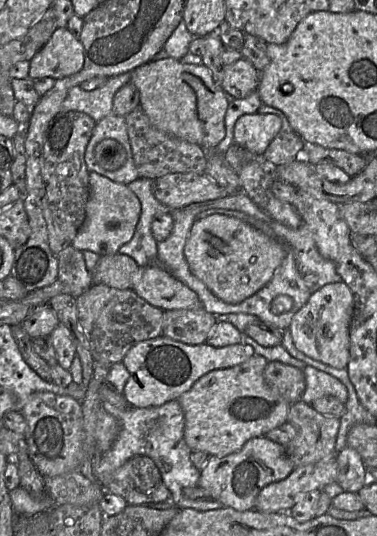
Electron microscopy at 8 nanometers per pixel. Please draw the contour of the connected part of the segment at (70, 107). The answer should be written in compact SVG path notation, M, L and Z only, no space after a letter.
M123 73L109 77L103 86L91 91L74 86L68 91L60 111L83 112L98 122L112 112L114 95L129 82L130 74Z

